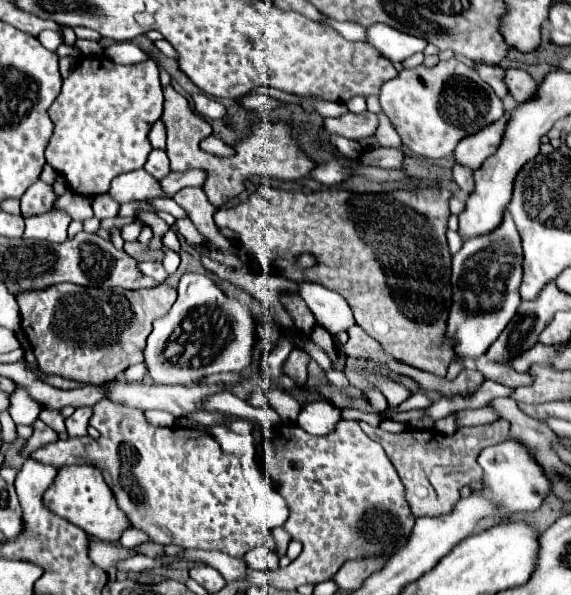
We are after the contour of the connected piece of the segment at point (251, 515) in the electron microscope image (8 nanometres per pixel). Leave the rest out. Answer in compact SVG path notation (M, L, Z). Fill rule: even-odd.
M99 401L97 405L93 405L93 417L89 425L93 425L99 433L105 433L99 439L69 437L67 441L49 443L43 449L33 451L31 459L51 467L87 463L101 469L107 485L115 493L117 505L125 511L133 527L145 531L159 545L209 549L227 553L231 557L243 557L249 549L255 547L267 547L275 553L276 545L268 532L282 526L287 520L287 503L279 497L279 493L275 493L272 482L262 470L256 468L250 471L254 474L244 472L241 475L239 459L223 453L213 435L199 427L155 427L145 421L143 411L125 409L121 405L113 405L111 401Z

